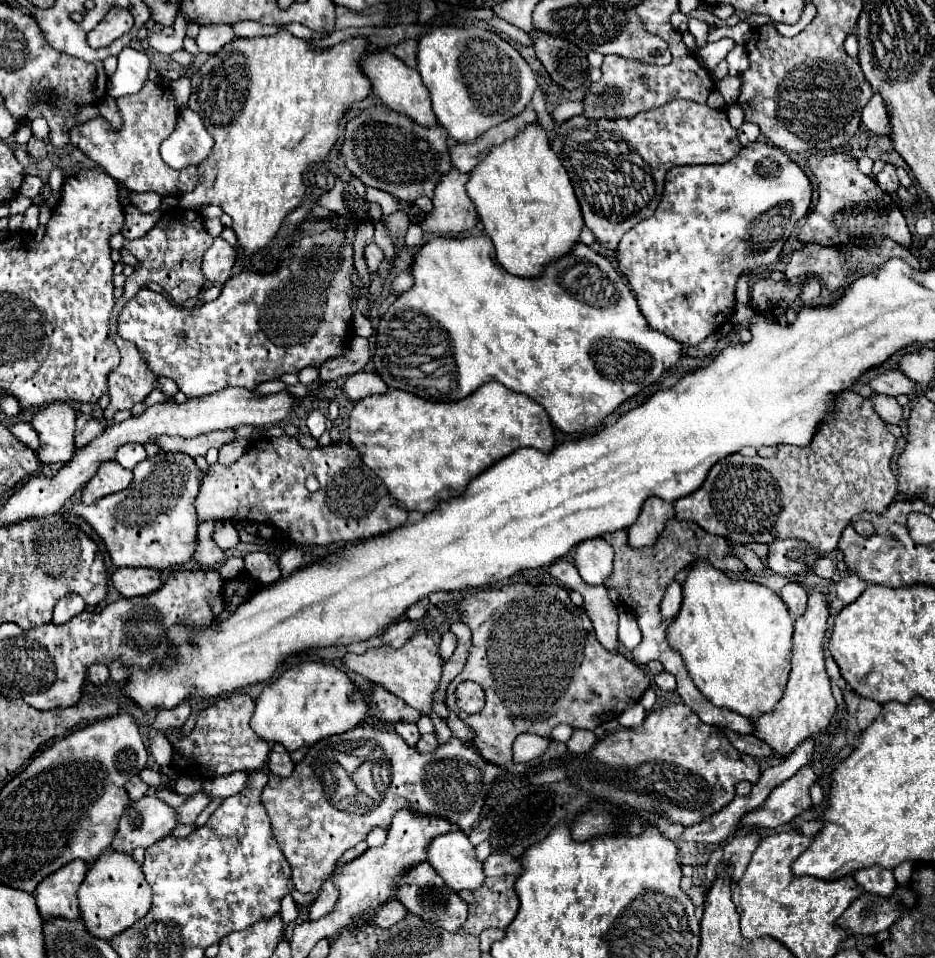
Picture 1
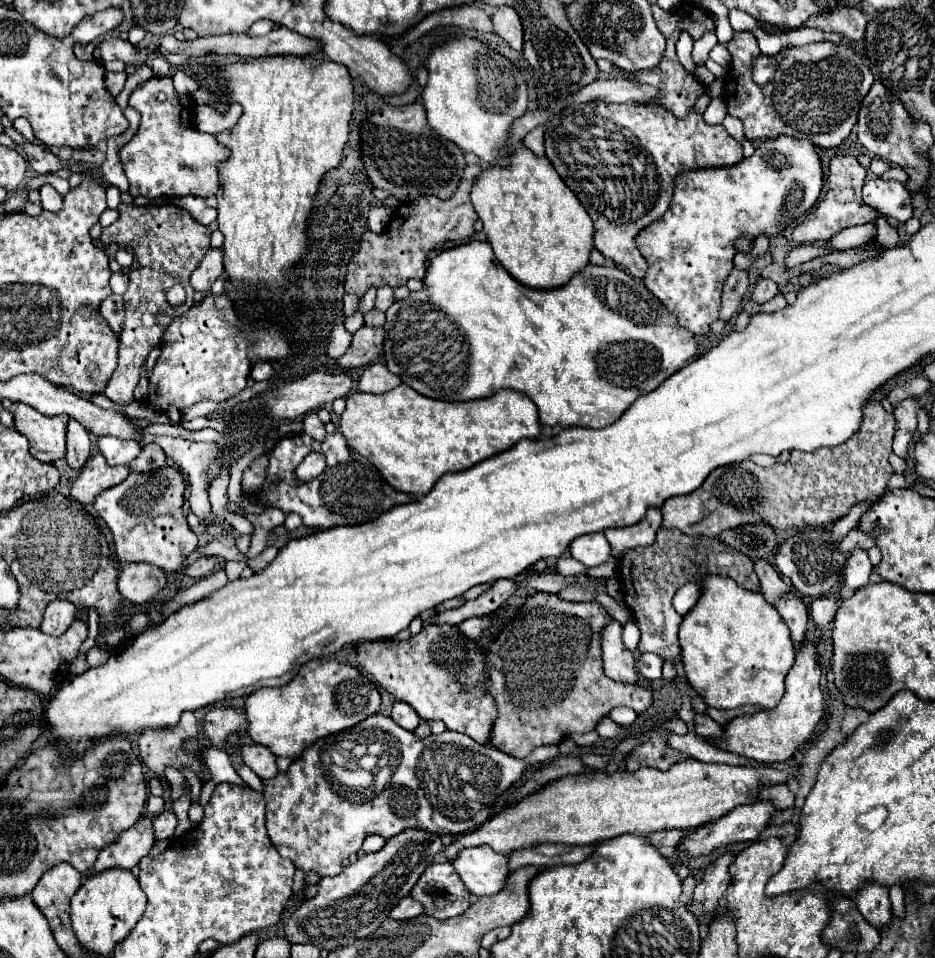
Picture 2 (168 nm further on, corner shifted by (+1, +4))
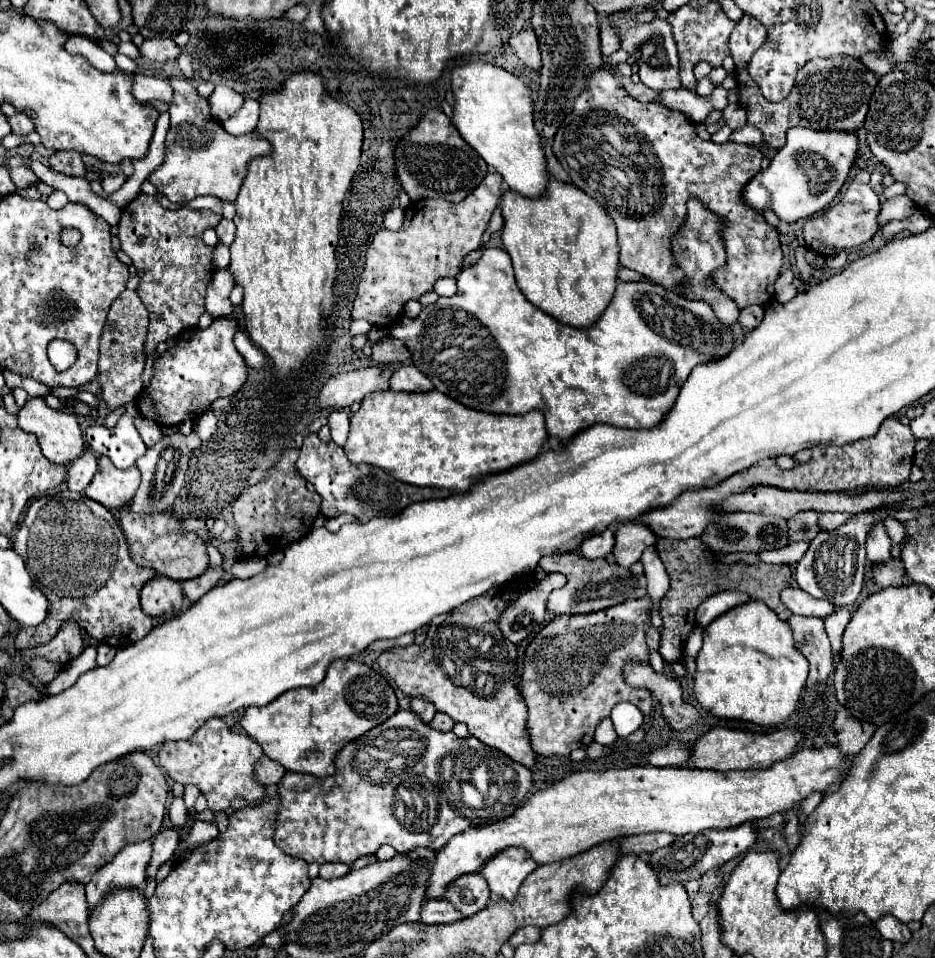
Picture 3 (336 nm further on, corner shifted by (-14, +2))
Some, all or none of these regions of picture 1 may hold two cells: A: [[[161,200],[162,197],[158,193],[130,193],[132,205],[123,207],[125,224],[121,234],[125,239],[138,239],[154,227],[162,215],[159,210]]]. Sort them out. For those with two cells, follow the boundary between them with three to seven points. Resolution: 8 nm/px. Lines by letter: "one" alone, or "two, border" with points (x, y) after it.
A: two, border (132, 205), (143, 212), (158, 210)

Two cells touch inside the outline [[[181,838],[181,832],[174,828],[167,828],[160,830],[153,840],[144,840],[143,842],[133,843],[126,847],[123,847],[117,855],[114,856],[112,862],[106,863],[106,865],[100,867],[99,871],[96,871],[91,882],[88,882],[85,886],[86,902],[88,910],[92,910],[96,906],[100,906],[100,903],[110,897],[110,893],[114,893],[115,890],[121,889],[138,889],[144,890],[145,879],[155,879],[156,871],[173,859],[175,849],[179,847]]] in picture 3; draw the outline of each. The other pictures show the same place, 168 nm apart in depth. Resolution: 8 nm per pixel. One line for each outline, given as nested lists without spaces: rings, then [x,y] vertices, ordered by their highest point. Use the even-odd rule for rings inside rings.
[[[174,828],[160,830],[151,840],[152,856],[150,856],[145,879],[155,879],[156,871],[173,859],[175,849],[179,847],[181,832]]]
[[[151,840],[123,847],[112,862],[100,867],[91,882],[85,886],[88,910],[92,910],[110,897],[110,893],[121,889],[145,888],[145,871],[152,856]]]

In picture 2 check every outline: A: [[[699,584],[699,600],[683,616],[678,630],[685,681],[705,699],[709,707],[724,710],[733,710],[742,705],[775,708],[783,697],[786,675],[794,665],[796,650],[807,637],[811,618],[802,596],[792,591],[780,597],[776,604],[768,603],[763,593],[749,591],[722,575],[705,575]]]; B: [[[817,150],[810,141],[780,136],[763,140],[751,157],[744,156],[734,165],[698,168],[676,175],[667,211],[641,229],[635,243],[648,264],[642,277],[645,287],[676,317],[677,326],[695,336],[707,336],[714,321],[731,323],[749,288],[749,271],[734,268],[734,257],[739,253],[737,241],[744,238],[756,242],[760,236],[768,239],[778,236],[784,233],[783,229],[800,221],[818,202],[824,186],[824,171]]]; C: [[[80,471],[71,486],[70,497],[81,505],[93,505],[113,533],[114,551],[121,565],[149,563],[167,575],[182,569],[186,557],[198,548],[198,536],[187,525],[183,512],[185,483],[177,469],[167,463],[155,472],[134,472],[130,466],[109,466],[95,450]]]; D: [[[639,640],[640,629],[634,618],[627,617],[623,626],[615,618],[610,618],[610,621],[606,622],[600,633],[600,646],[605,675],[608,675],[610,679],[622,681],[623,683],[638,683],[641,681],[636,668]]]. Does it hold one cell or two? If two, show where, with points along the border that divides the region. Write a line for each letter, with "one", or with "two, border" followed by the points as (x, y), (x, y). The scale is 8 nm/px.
A: two, border (774, 604), (779, 615), (788, 626), (792, 644), (796, 649)
B: two, border (734, 268), (726, 277), (722, 286), (718, 319)
C: two, border (130, 471), (120, 482), (102, 491), (91, 503)
D: two, border (622, 626), (622, 642), (627, 648), (636, 653)

